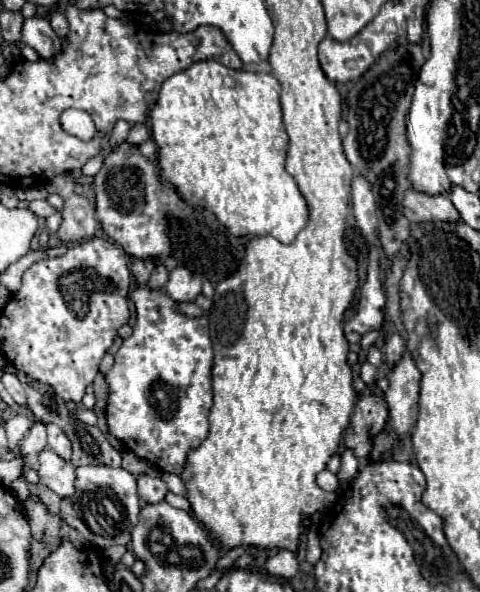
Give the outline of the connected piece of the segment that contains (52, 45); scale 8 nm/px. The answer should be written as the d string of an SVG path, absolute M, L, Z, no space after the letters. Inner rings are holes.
M40 16L24 18L22 26L22 42L28 44L38 52L40 58L52 58L56 52L60 52L60 38L50 28L50 22Z

